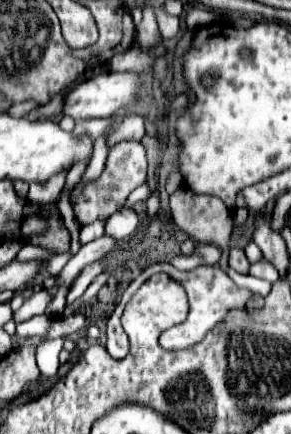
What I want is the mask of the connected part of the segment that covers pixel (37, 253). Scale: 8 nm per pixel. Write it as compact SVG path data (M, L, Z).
M24 244L21 250L18 252L16 259L21 262L29 260L47 261L55 255L55 253L51 253L51 251L47 251L41 247L33 246L31 244Z

